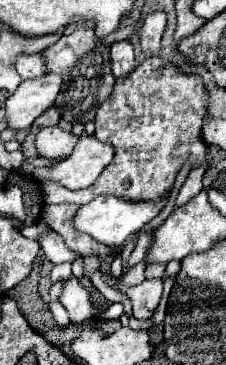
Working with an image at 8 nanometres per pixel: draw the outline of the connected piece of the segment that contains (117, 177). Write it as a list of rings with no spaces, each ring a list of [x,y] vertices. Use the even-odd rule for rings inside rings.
[[[148,58],[128,80],[118,80],[114,94],[96,112],[94,136],[116,148],[112,164],[104,168],[98,180],[82,190],[68,190],[56,182],[42,186],[46,204],[86,204],[98,194],[116,194],[130,200],[156,200],[172,188],[176,174],[186,162],[198,166],[206,154],[208,144],[202,140],[202,122],[208,114],[208,94],[198,76],[180,74],[178,68],[166,64],[162,58]]]

